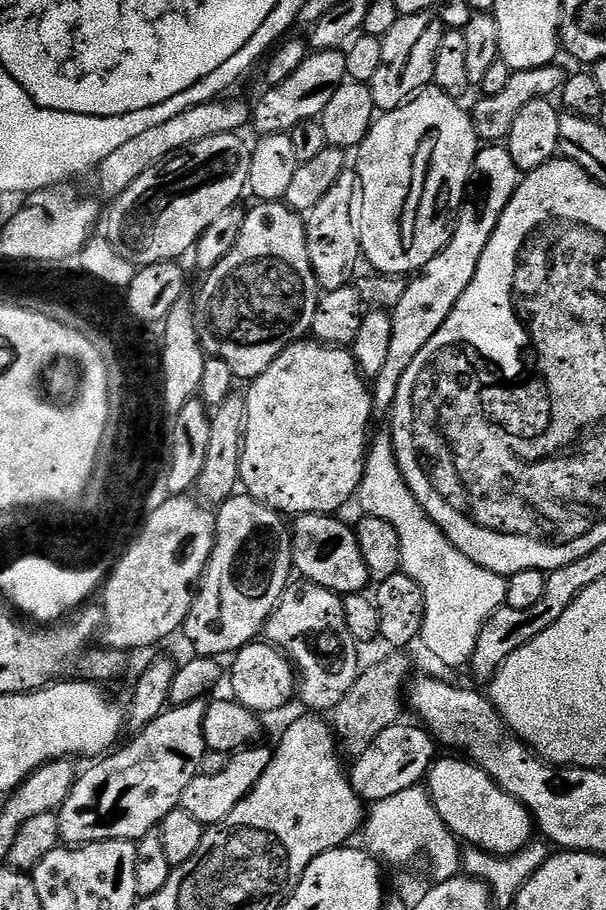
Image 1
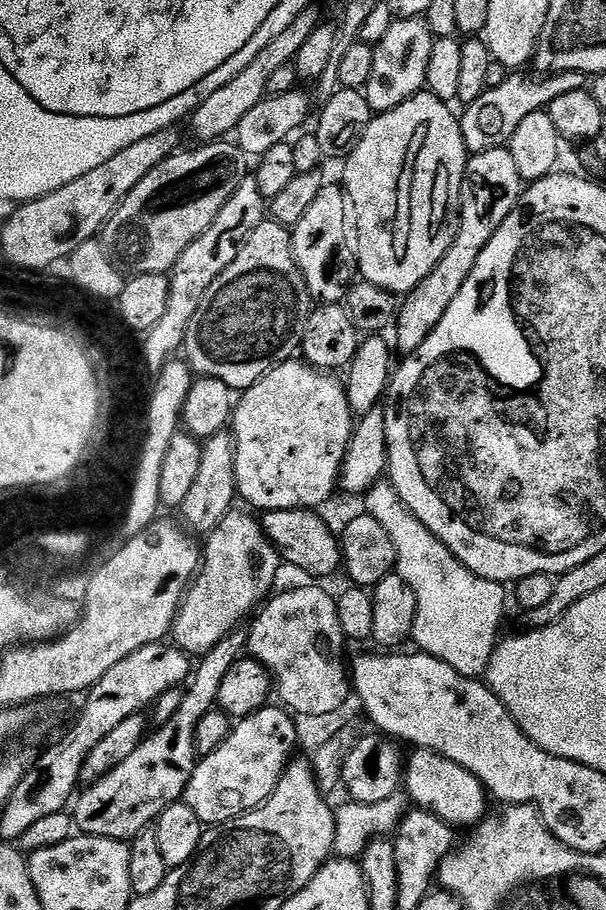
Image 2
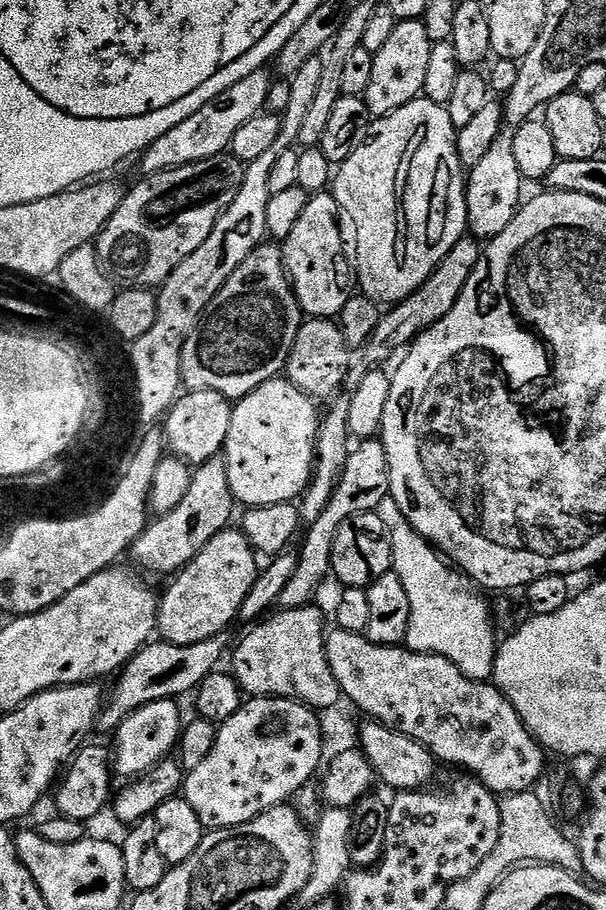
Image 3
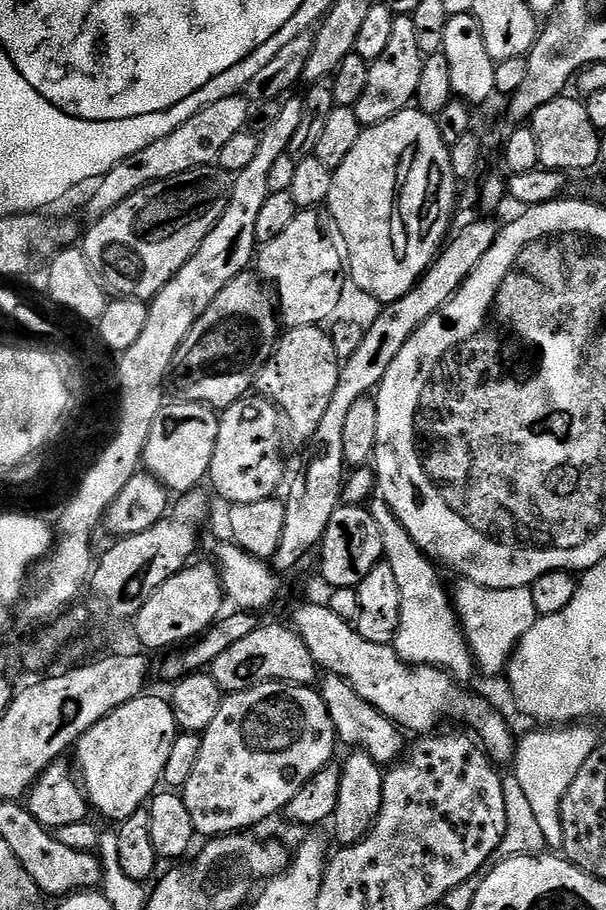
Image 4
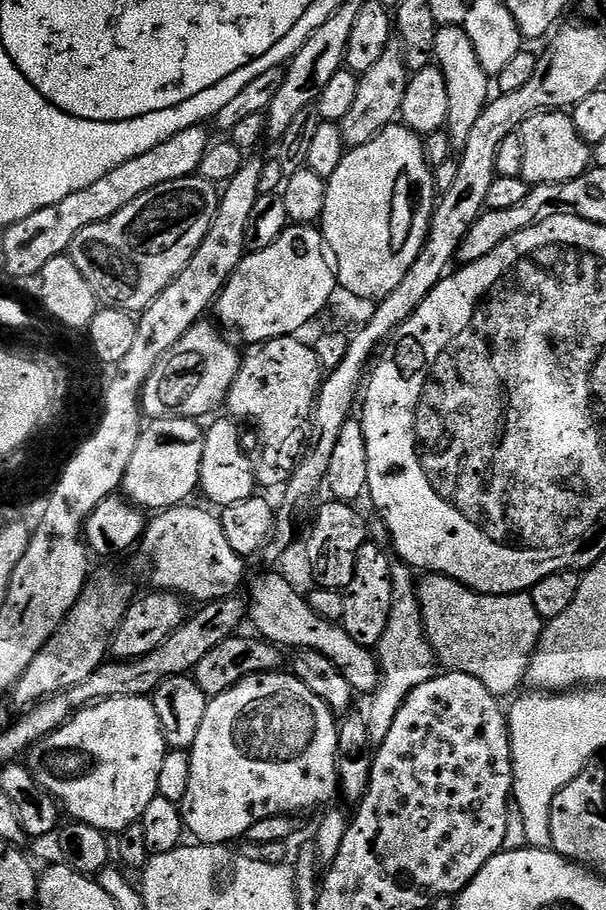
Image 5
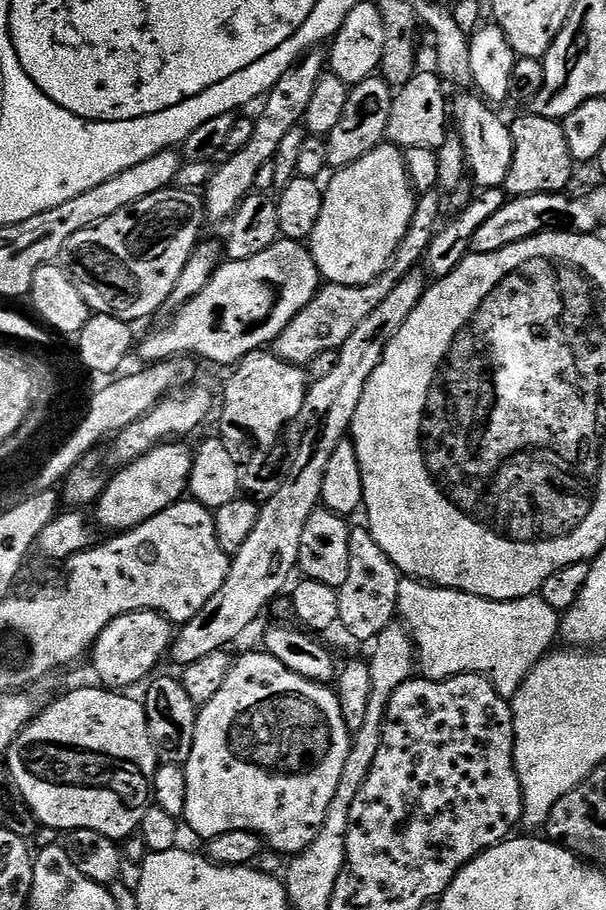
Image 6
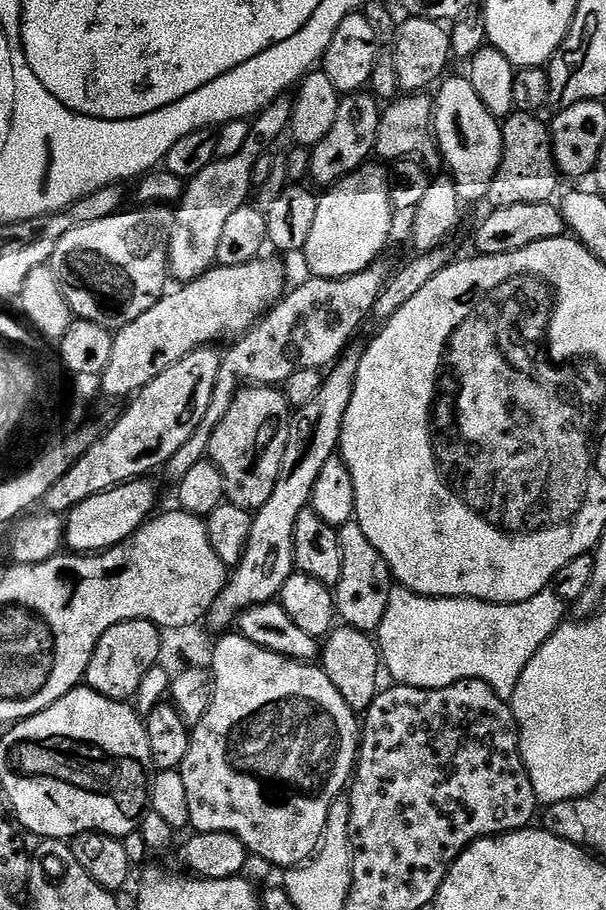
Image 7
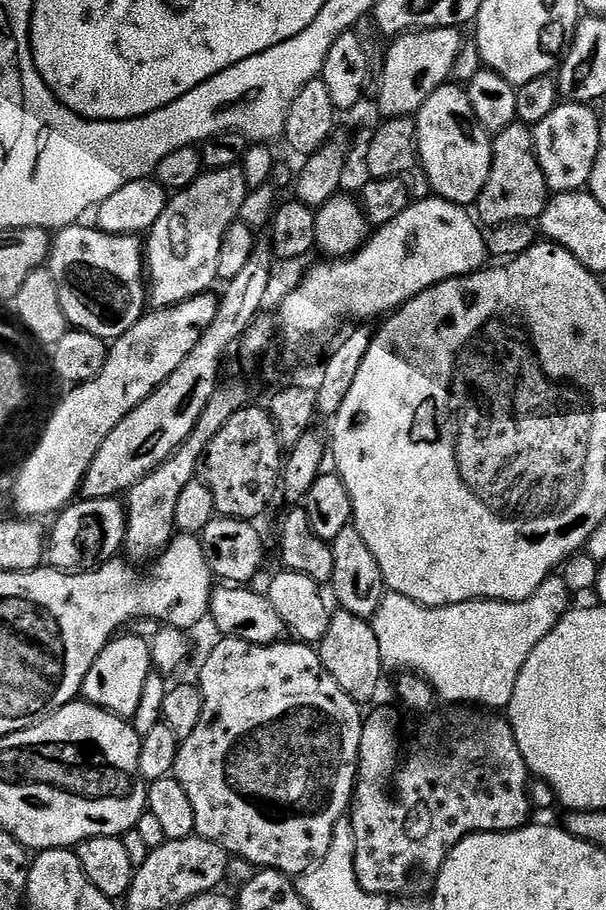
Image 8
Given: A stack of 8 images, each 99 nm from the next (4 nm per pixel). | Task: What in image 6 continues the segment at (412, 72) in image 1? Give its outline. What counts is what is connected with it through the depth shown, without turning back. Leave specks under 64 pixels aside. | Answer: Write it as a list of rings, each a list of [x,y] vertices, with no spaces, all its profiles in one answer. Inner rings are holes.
[[[379,75],[372,76],[361,84],[351,85],[342,118],[339,119],[332,132],[326,136],[329,169],[339,170],[350,166],[358,162],[358,158],[370,154],[385,143],[393,95],[394,88]]]

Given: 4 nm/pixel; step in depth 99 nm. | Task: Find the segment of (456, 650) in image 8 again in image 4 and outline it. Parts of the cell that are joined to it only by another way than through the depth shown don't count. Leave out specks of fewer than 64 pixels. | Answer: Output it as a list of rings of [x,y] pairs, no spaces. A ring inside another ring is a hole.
[[[461,579],[460,585],[450,592],[450,599],[456,609],[456,618],[464,640],[472,652],[475,667],[481,668],[488,676],[496,676],[505,671],[509,660],[513,659],[520,639],[534,626],[538,619],[534,610],[534,596],[527,588],[487,588]]]

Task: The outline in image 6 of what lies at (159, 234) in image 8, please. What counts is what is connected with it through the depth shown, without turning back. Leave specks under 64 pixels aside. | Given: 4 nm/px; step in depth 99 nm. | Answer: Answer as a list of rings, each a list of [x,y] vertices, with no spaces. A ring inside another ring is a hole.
[[[312,50],[300,57],[286,74],[267,93],[260,117],[255,117],[253,138],[240,153],[227,157],[225,168],[217,167],[206,185],[206,216],[209,221],[227,221],[245,196],[255,189],[258,170],[273,163],[282,138],[294,130],[305,119],[305,112],[314,95],[315,87],[326,72],[326,56],[323,51]]]

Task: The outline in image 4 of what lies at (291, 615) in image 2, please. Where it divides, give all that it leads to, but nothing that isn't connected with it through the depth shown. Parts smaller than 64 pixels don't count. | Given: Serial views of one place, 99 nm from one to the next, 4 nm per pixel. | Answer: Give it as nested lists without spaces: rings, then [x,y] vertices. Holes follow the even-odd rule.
[[[268,624],[257,626],[242,642],[234,642],[230,650],[225,650],[223,654],[218,654],[218,658],[210,665],[210,674],[216,680],[216,685],[220,687],[221,693],[231,694],[233,692],[244,692],[247,688],[252,688],[256,684],[303,684],[312,686],[317,683],[318,669],[312,660],[310,650],[306,650],[306,644],[302,642],[295,628],[280,624]]]

